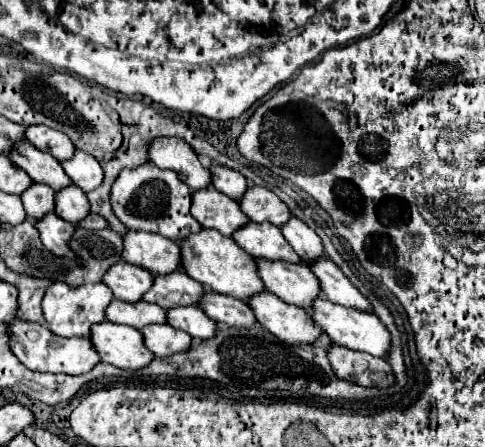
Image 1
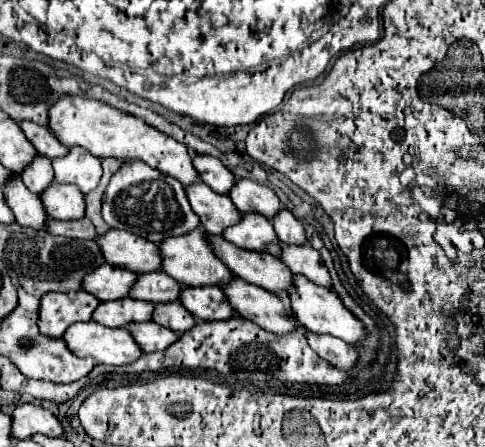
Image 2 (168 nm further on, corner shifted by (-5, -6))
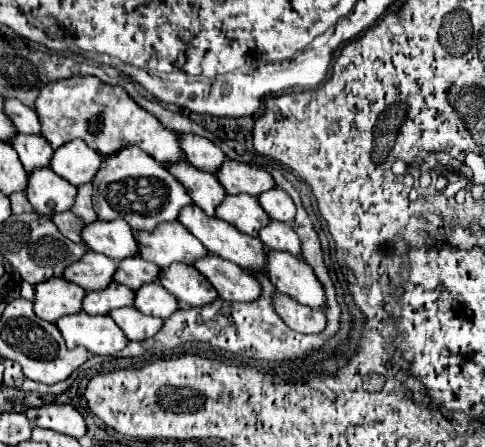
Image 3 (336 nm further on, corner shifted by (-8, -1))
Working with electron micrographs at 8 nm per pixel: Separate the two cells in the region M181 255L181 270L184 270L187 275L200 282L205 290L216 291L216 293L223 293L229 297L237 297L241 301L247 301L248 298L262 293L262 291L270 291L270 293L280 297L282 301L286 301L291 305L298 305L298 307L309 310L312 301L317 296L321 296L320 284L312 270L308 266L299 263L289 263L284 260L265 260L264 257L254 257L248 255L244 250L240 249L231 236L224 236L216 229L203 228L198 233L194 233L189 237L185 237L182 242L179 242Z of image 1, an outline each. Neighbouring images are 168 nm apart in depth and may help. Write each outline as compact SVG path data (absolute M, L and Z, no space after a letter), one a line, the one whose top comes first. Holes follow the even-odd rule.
M203 228L198 233L185 237L179 242L181 270L200 282L205 290L237 297L241 301L262 293L265 287L256 272L256 264L251 255L240 249L231 236L224 236L216 229Z
M254 257L253 262L265 291L277 295L286 303L308 311L312 301L322 295L316 276L304 264L265 260L264 257Z

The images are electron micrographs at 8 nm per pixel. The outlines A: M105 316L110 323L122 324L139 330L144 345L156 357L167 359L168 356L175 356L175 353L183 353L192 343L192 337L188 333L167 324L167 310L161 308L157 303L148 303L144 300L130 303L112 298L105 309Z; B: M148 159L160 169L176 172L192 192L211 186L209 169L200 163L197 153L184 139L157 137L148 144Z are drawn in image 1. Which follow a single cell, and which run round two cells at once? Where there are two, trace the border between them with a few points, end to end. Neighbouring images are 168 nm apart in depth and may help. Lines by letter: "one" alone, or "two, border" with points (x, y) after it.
A: two, border (166, 323), (148, 324), (139, 330)
B: one

